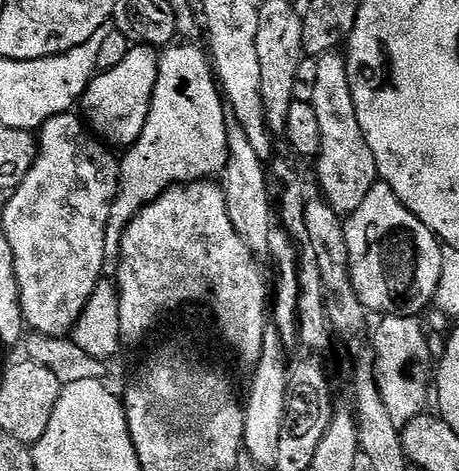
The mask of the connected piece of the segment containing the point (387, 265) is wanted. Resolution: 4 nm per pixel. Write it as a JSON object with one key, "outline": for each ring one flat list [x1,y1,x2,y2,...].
{"outline":[[381,181,372,185,368,197,364,197,364,205,356,209,345,220,346,240,348,241,348,253,350,254,350,276,354,282,354,288,358,299,365,305,367,312,379,311,379,316,404,315,421,316,421,311,426,306,435,302,438,286,440,285,440,273,442,272,443,244,437,235,424,225,414,214,407,209,392,193,387,183]]}

